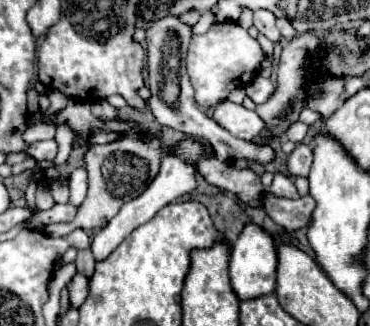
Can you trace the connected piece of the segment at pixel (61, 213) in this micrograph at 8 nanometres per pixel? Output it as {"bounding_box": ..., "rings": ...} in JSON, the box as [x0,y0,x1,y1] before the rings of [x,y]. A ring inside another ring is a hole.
{"bounding_box":[29,203,77,229],"rings":[[[65,203],[65,205],[55,205],[53,209],[49,211],[35,211],[35,215],[31,217],[29,221],[29,229],[37,229],[37,219],[39,223],[43,225],[49,225],[49,223],[63,223],[63,221],[73,221],[73,217],[77,215],[77,207],[71,207],[71,203]]]}

